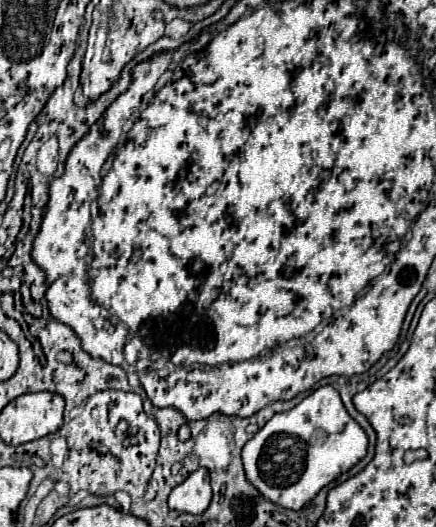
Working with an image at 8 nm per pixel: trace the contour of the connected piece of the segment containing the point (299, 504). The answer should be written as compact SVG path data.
M324 385L302 399L294 409L274 415L244 445L242 461L248 481L264 497L280 507L300 511L320 489L364 459L366 449L366 431L348 415L340 393L332 385Z

